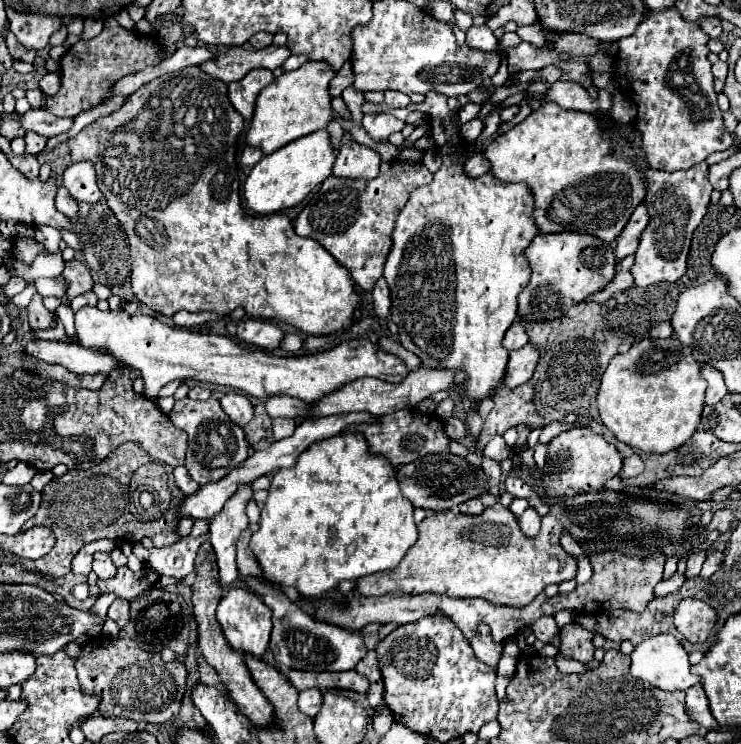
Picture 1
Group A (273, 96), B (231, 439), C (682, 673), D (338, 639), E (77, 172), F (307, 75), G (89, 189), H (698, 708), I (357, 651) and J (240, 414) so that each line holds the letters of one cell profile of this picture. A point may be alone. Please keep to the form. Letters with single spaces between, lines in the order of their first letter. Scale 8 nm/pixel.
A F
B
C
D I
E G
H
J

